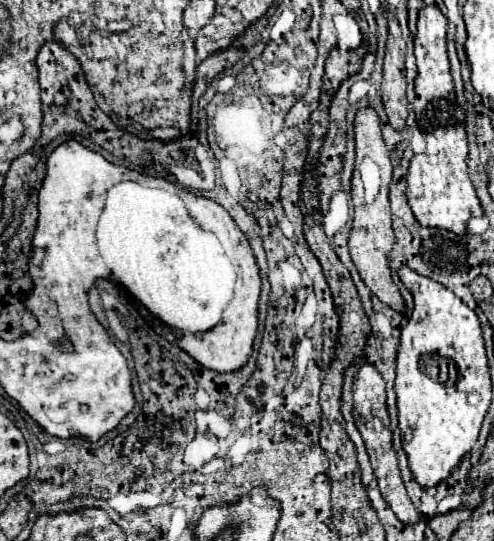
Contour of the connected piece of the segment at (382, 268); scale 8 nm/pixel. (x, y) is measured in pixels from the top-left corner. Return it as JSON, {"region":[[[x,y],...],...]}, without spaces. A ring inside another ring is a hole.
{"region":[[[360,108],[354,118],[356,132],[356,164],[352,174],[352,202],[354,202],[354,222],[350,232],[350,256],[354,266],[360,272],[360,278],[370,288],[370,292],[388,304],[392,310],[404,310],[404,300],[392,282],[388,252],[394,244],[392,218],[390,218],[390,202],[388,202],[388,186],[392,180],[392,162],[384,138],[380,134],[380,120],[374,108]]]}

